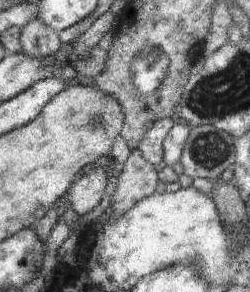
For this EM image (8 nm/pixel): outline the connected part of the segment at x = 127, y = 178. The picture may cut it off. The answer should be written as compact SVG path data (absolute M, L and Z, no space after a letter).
M133 148L111 196L113 215L118 218L126 214L139 200L156 193L158 182L156 168L146 162L138 148Z

